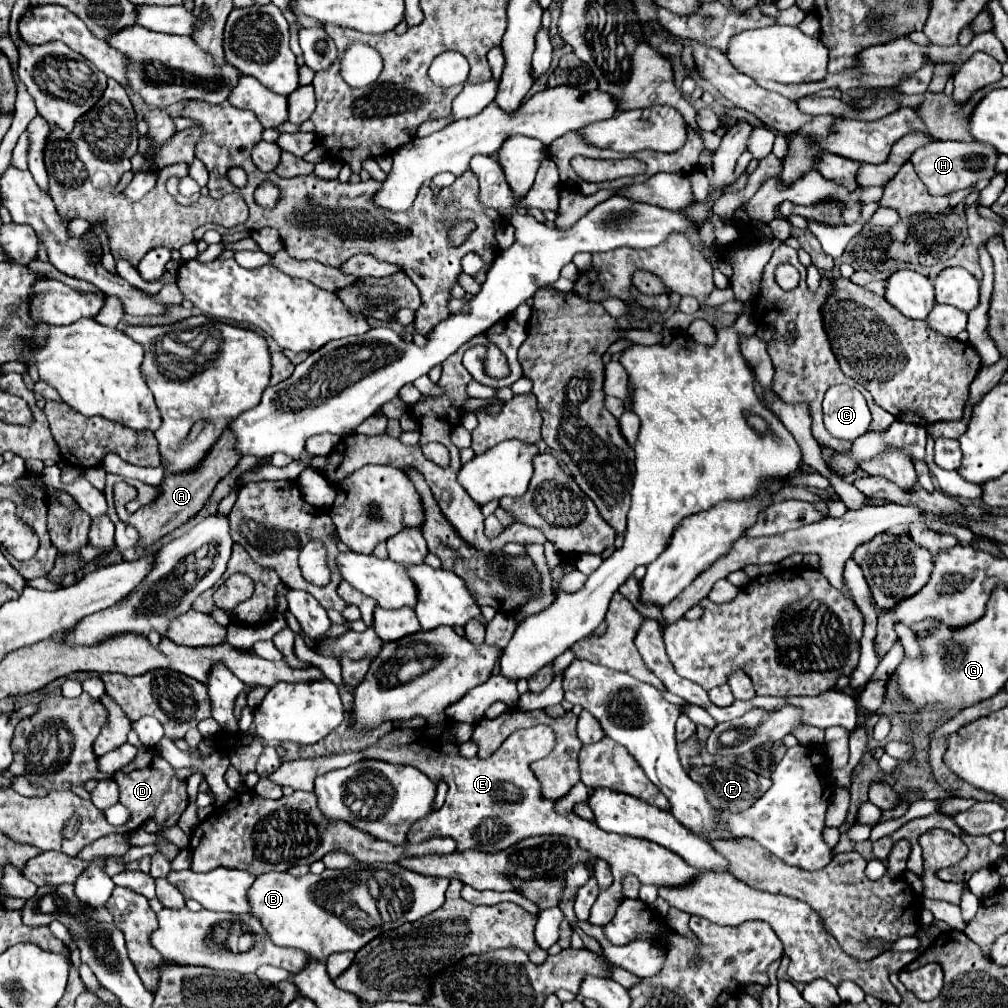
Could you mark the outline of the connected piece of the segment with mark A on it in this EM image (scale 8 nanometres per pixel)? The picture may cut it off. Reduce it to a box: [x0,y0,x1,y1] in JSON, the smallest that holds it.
[113,428,241,548]

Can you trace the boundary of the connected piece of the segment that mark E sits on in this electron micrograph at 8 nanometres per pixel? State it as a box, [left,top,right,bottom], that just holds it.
[269,718,699,926]

